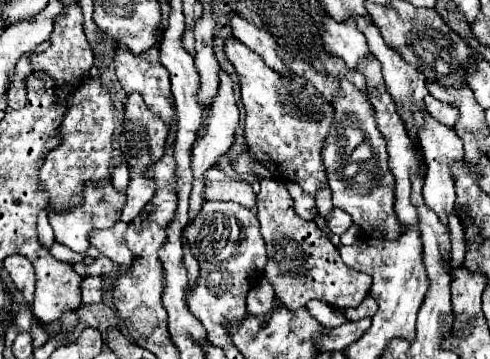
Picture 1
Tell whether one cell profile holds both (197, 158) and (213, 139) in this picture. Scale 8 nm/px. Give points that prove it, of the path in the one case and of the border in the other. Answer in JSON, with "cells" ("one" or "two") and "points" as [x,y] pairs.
{"cells":"one","points":[[202,148]]}

